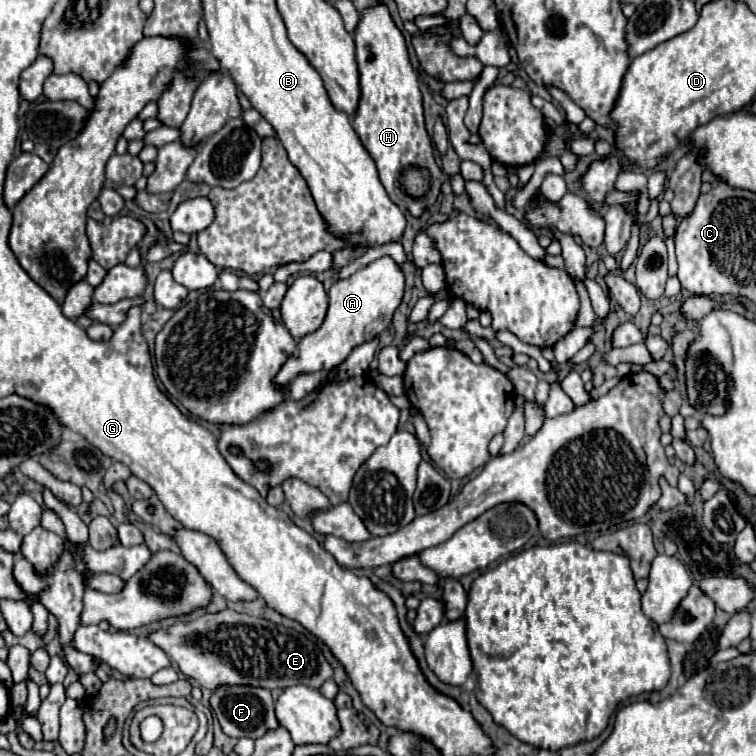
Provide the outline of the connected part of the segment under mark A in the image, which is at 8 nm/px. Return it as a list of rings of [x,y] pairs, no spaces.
[[[382,256],[370,262],[366,268],[356,270],[350,278],[338,280],[330,288],[330,308],[324,324],[298,340],[298,358],[290,358],[276,376],[278,384],[290,384],[300,372],[318,372],[334,370],[340,366],[354,346],[376,338],[392,322],[394,312],[398,310],[404,296],[404,272],[390,258]]]

